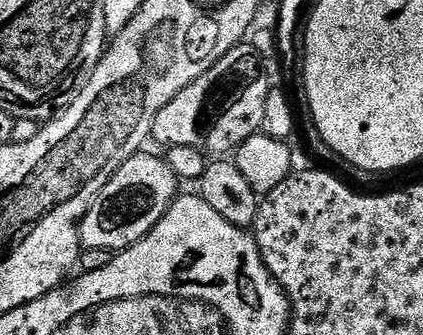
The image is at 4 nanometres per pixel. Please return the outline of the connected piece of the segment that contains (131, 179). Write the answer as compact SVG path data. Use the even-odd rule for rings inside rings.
M139 152L132 155L132 157L126 161L125 164L123 164L120 169L118 169L117 172L115 172L115 174L108 180L108 184L104 184L104 188L100 188L100 192L92 200L92 204L88 208L88 212L84 215L84 217L82 217L80 223L80 242L85 249L91 250L92 248L108 248L109 250L113 250L115 252L119 250L126 250L132 244L136 244L144 238L148 232L152 232L152 228L168 212L168 208L174 203L175 198L179 197L180 189L178 190L178 186L180 186L180 179L178 179L178 177L176 177L172 172L172 168L168 165L168 163L166 163L165 157L158 155L157 158L154 154L146 153L147 152Z

